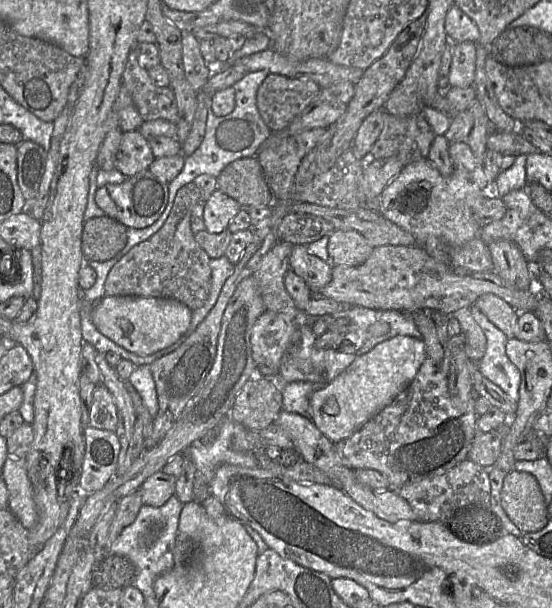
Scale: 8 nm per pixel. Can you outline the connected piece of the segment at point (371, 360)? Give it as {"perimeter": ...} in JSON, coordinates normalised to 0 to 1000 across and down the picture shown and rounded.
{"perimeter":[[[719,551],[683,566],[668,579],[647,587],[596,632],[569,641],[560,651],[562,689],[605,730],[634,719],[674,686],[732,643],[746,628],[768,592],[775,587],[768,563],[759,556]]]}

